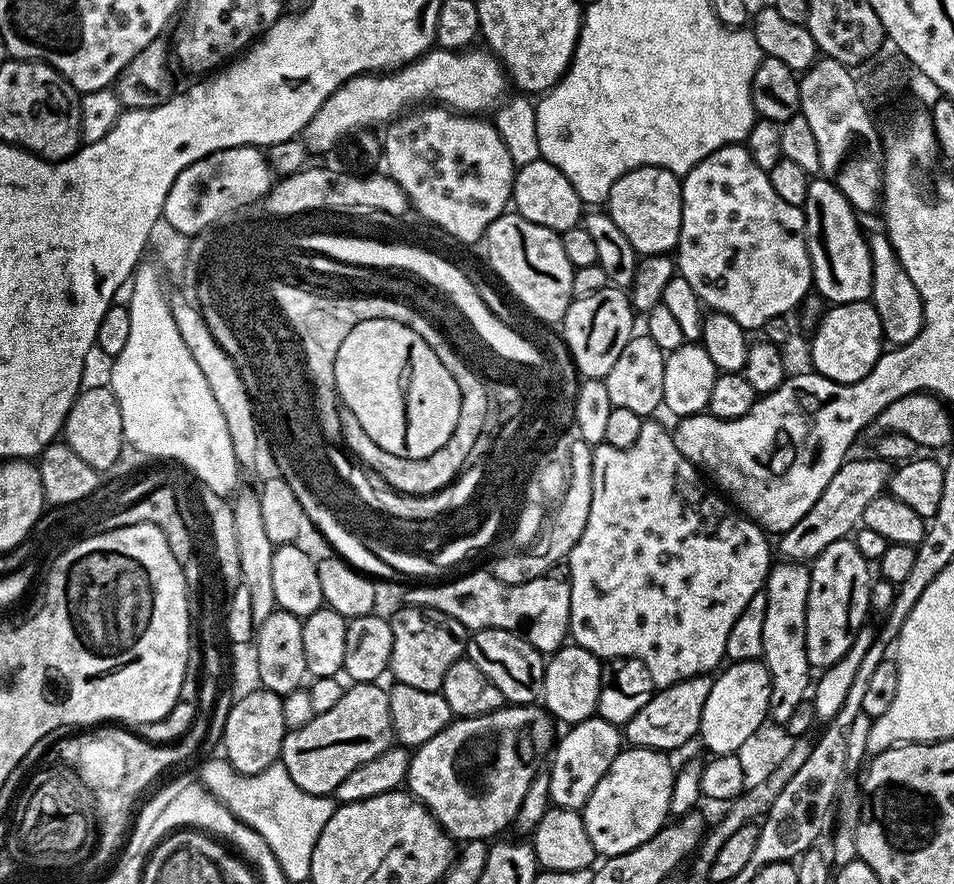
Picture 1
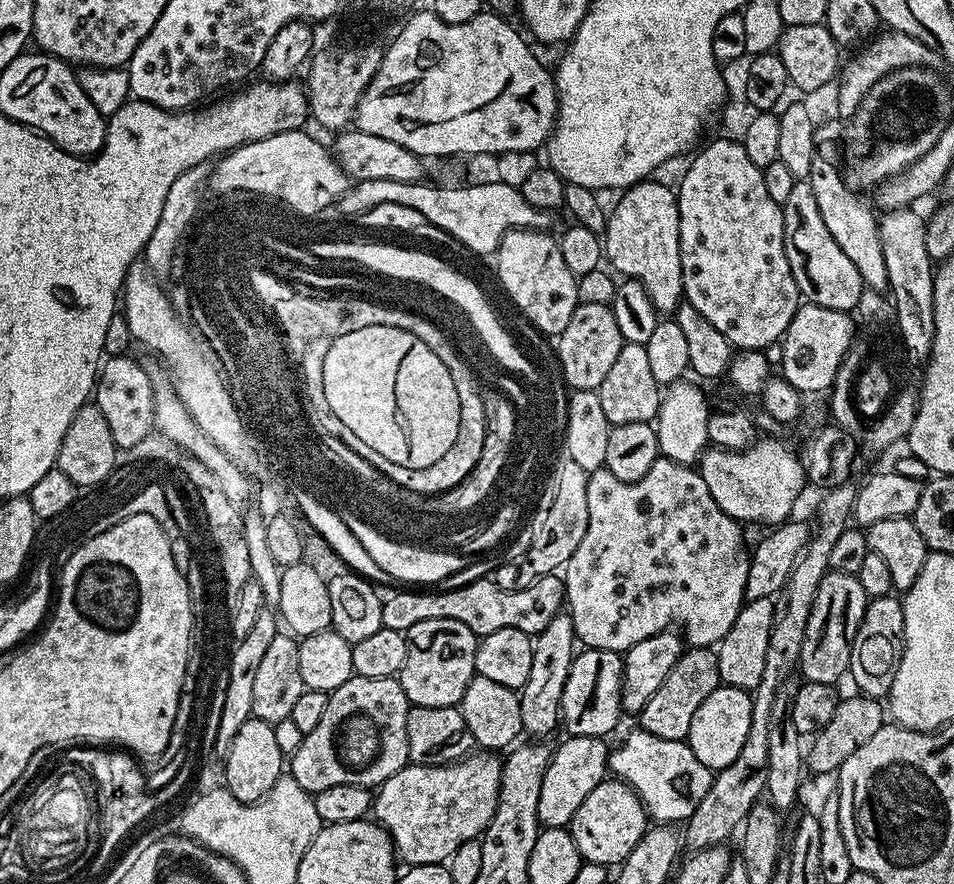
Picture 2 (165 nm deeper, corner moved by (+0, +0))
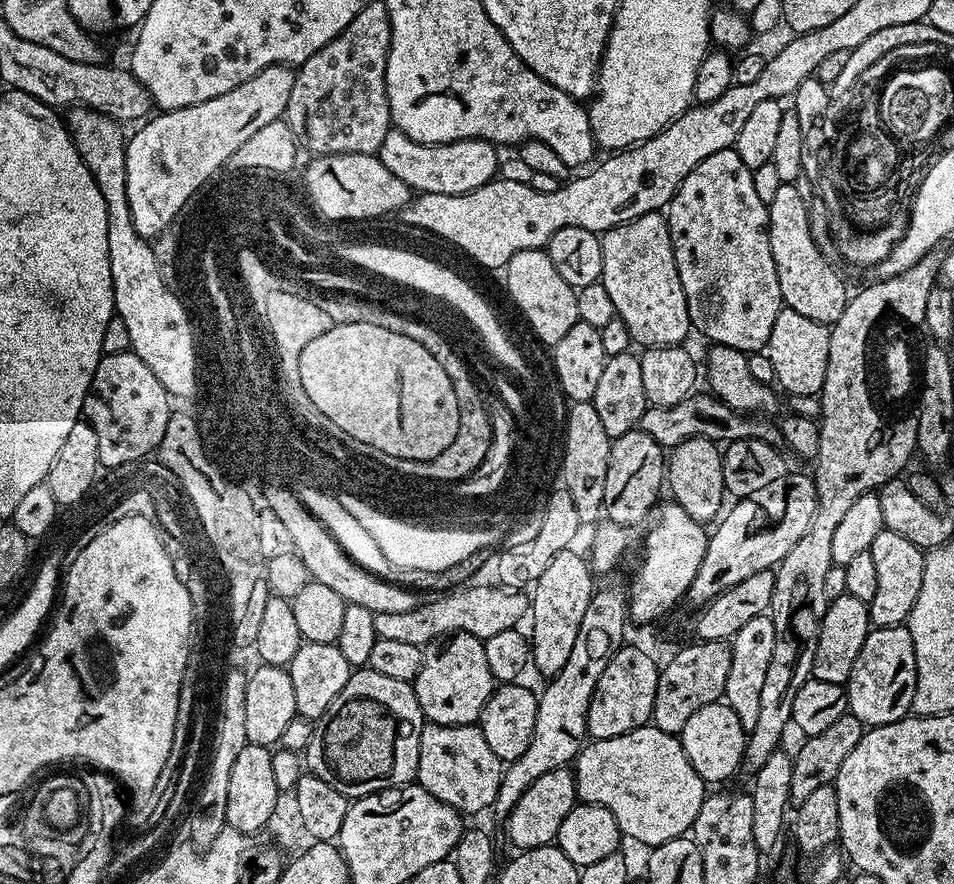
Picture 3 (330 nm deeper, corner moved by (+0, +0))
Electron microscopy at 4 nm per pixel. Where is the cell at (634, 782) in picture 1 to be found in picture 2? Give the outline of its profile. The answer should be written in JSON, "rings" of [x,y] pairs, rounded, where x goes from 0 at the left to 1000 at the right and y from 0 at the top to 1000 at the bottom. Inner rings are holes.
{"rings":[[[634,880],[627,889],[623,889],[623,894],[618,894],[610,912],[606,912],[597,940],[602,957],[606,957],[609,969],[615,976],[649,980],[658,969],[660,962],[669,957],[680,936],[681,924],[666,894],[652,882]]]}

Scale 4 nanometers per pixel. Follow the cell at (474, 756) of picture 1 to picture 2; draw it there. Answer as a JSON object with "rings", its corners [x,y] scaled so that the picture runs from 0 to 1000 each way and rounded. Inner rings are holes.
{"rings":[[[516,848],[496,850],[474,864],[429,862],[393,893],[389,922],[407,940],[425,979],[465,977],[484,952],[506,947],[524,906],[525,868],[525,856]]]}

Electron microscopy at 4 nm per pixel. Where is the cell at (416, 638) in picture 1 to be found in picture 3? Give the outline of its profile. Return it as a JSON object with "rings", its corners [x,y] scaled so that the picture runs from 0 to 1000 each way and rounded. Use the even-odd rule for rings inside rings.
{"rings":[[[471,715],[469,719],[443,730],[443,734],[442,758],[438,758],[434,777],[445,816],[472,821],[499,819],[518,782],[507,725],[497,722],[497,717]]]}

